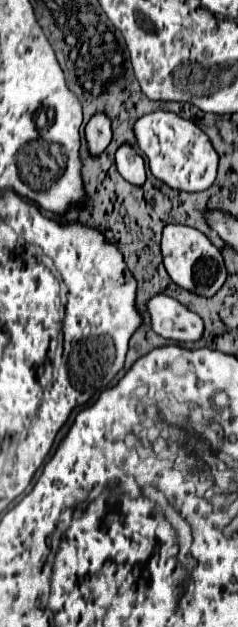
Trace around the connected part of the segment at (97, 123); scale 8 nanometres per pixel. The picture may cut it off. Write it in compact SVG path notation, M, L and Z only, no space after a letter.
M95 113L85 125L85 137L93 155L101 153L111 143L111 119L105 113Z

